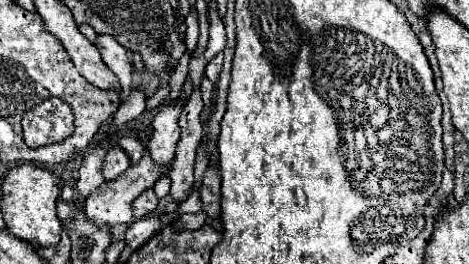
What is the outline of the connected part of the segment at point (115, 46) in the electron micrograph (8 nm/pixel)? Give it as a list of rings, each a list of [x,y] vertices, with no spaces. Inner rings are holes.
[[[98,34],[94,46],[100,50],[104,64],[118,76],[124,96],[130,94],[130,82],[132,82],[132,62],[128,60],[128,52],[124,46],[120,46],[114,38]]]

